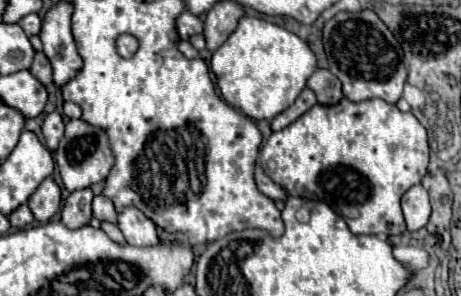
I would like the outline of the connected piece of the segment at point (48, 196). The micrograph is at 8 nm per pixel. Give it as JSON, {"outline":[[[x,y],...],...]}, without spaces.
{"outline":[[[46,177],[28,199],[28,207],[34,213],[36,221],[40,223],[50,221],[52,215],[60,209],[60,205],[62,205],[62,193],[52,177]]]}

